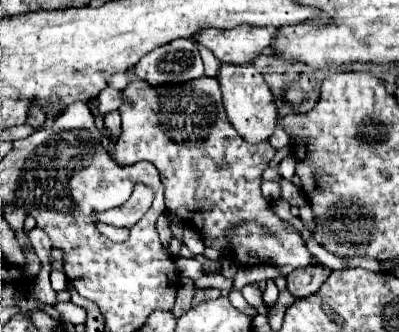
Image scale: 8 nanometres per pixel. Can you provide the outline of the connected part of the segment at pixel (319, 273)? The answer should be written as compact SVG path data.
M308 266L308 268L294 270L286 276L288 290L292 292L294 298L304 298L308 294L316 294L316 290L326 282L330 272L332 270L326 266Z

